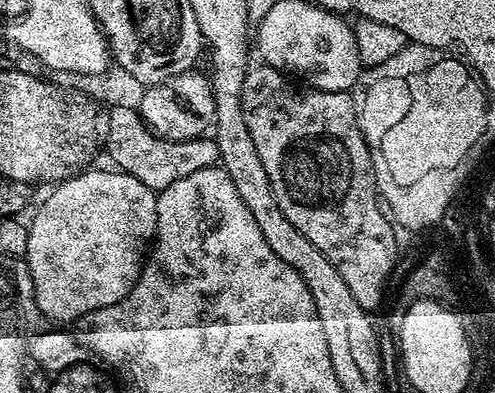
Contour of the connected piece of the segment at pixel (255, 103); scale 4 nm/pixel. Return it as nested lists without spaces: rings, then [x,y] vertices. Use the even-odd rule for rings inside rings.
[[[260,62],[257,65],[257,68],[256,65],[249,67],[246,78],[242,82],[242,114],[246,118],[246,127],[250,130],[250,138],[254,138],[254,150],[258,150],[258,155],[262,157],[262,166],[266,166],[266,174],[270,174],[270,186],[274,190],[274,198],[278,198],[278,206],[282,206],[282,214],[286,214],[286,218],[290,218],[290,222],[294,222],[297,230],[306,234],[306,238],[310,238],[310,242],[314,242],[314,246],[318,246],[318,250],[322,250],[322,254],[326,254],[330,266],[334,266],[334,270],[338,270],[338,274],[342,274],[342,279],[346,281],[346,287],[350,290],[350,294],[354,294],[358,306],[375,310],[384,300],[384,287],[387,286],[388,279],[392,276],[392,267],[396,264],[398,247],[391,230],[392,220],[378,210],[380,200],[378,199],[376,177],[372,175],[372,159],[368,143],[360,132],[359,122],[356,121],[356,104],[347,92],[318,90],[289,78],[285,73],[279,72],[266,63]]]

